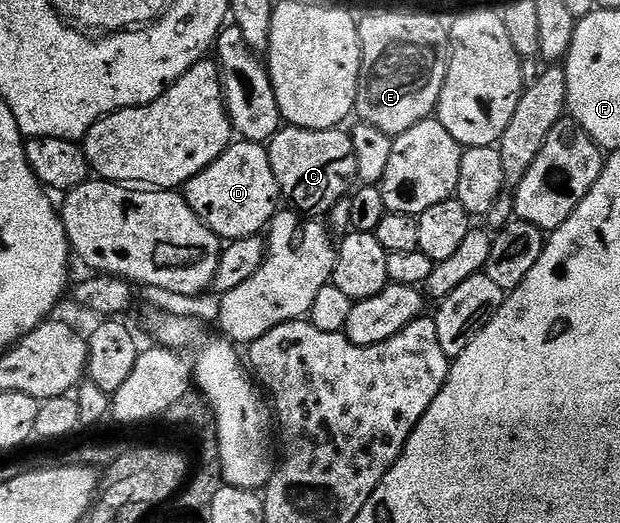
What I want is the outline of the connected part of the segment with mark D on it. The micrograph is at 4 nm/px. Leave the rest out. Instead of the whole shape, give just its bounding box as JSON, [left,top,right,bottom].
[184,141,280,240]

